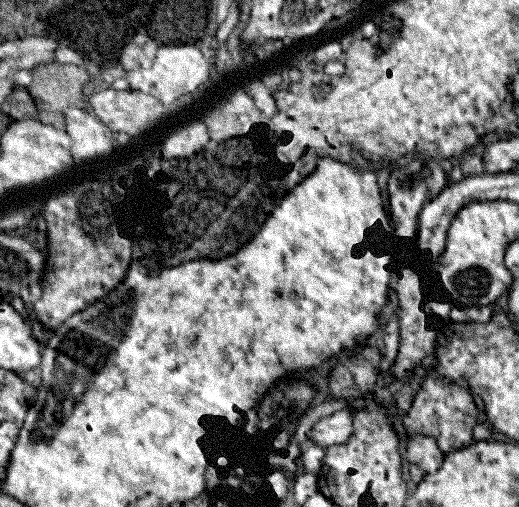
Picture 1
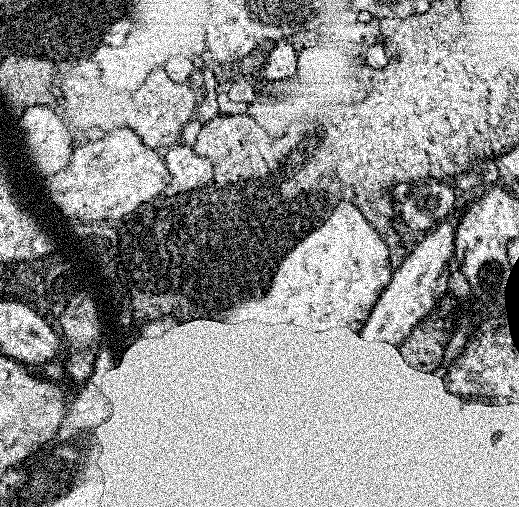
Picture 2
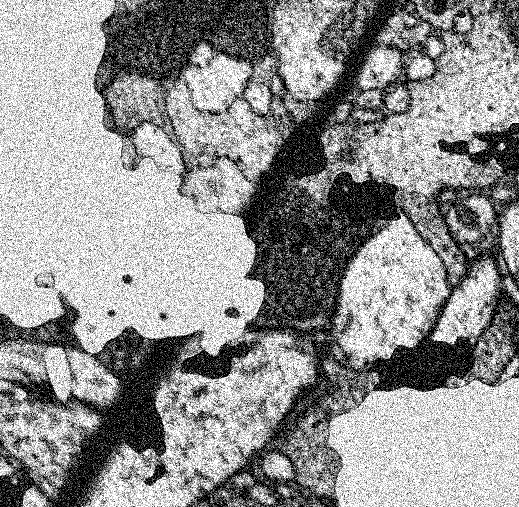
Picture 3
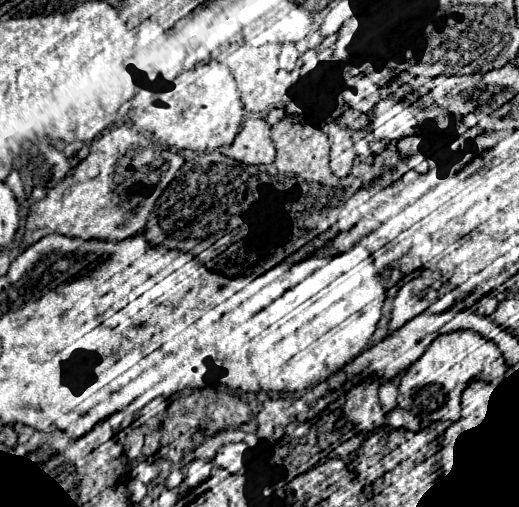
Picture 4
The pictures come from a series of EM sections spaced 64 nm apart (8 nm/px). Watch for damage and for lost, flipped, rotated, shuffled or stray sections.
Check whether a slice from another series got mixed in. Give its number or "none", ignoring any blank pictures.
none

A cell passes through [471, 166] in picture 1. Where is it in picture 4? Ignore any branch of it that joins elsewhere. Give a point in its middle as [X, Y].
[487, 306]

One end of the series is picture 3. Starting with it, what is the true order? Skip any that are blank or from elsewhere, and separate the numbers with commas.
3, 2, 4, 1

